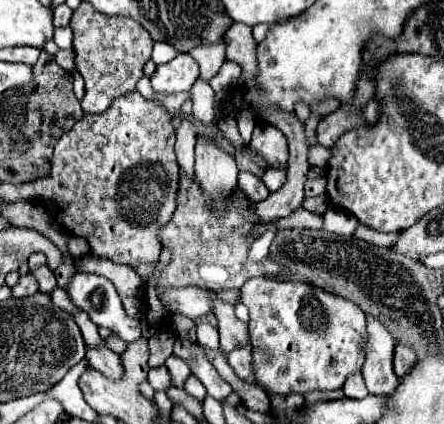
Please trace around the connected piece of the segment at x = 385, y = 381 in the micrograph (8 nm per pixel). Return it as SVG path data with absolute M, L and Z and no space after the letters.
M368 315L368 335L370 341L366 349L362 377L366 381L370 395L388 395L400 383L400 379L394 375L392 369L392 355L396 341L388 333L388 329L372 315Z

